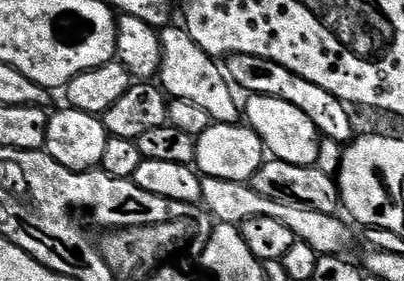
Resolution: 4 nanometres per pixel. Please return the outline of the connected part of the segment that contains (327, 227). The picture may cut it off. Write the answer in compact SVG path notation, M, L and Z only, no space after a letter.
M219 177L202 178L201 203L217 223L240 225L251 217L275 217L275 221L283 221L283 225L287 225L287 229L291 229L291 233L295 233L298 240L305 242L317 251L318 255L339 255L348 252L349 242L353 239L352 233L349 232L350 224L344 218L319 213L315 209L301 207L298 203L275 201L257 193L249 183L223 181Z

